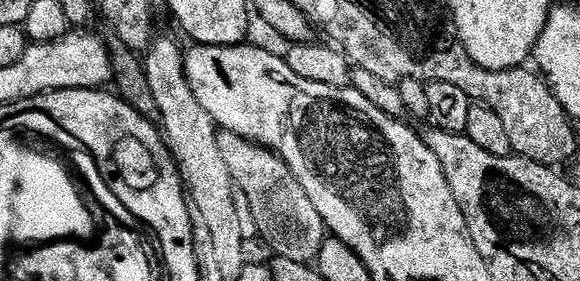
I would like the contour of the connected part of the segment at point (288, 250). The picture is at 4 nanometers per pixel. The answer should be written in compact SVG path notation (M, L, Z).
M221 132L218 147L222 147L222 159L230 167L233 186L241 189L250 202L259 240L264 240L275 256L294 259L294 263L315 262L326 236L324 220L287 163L271 149L233 133Z

